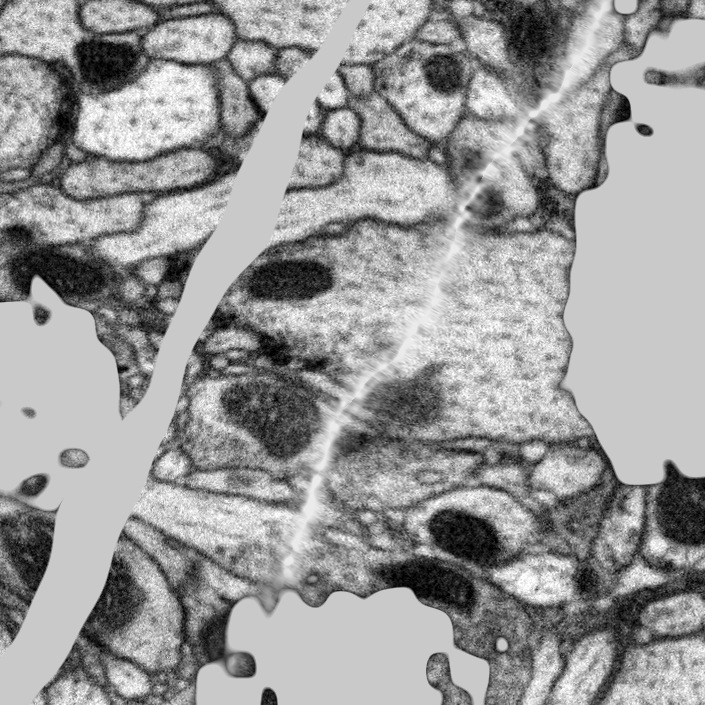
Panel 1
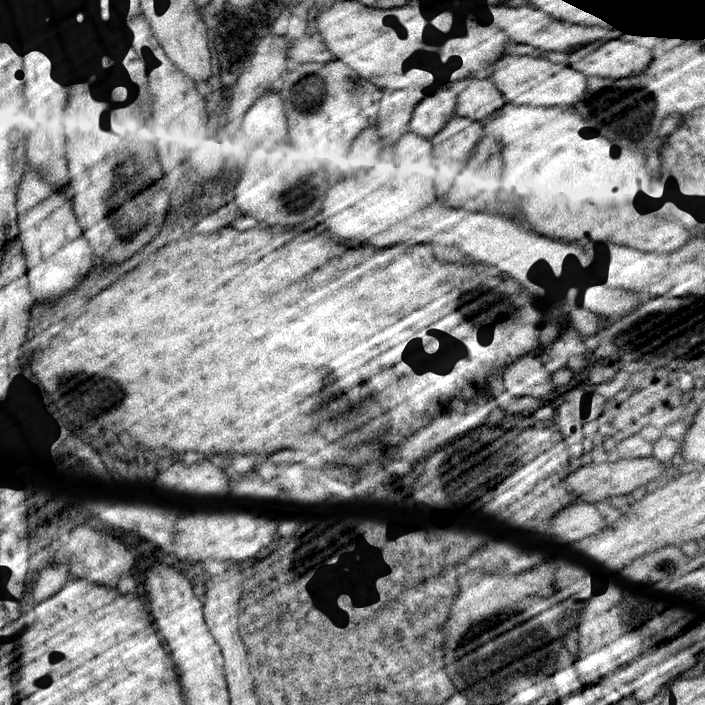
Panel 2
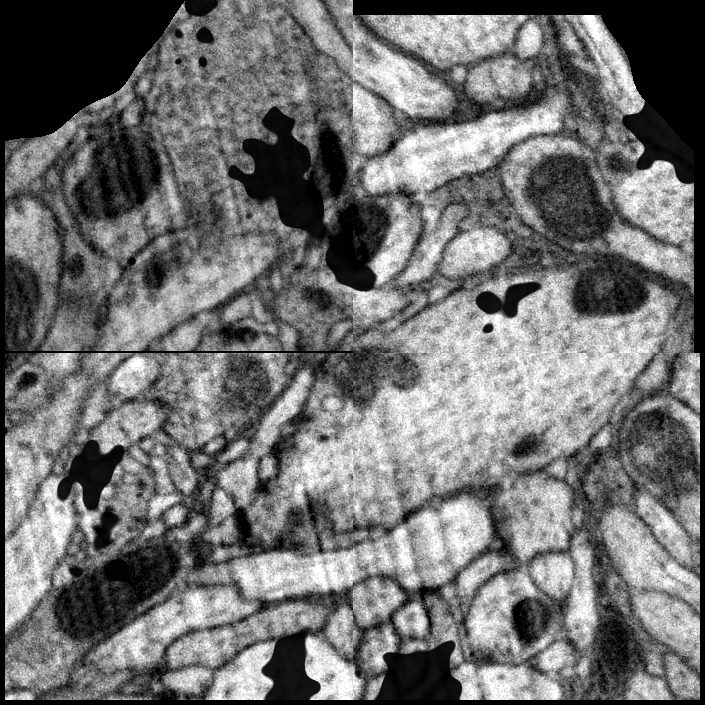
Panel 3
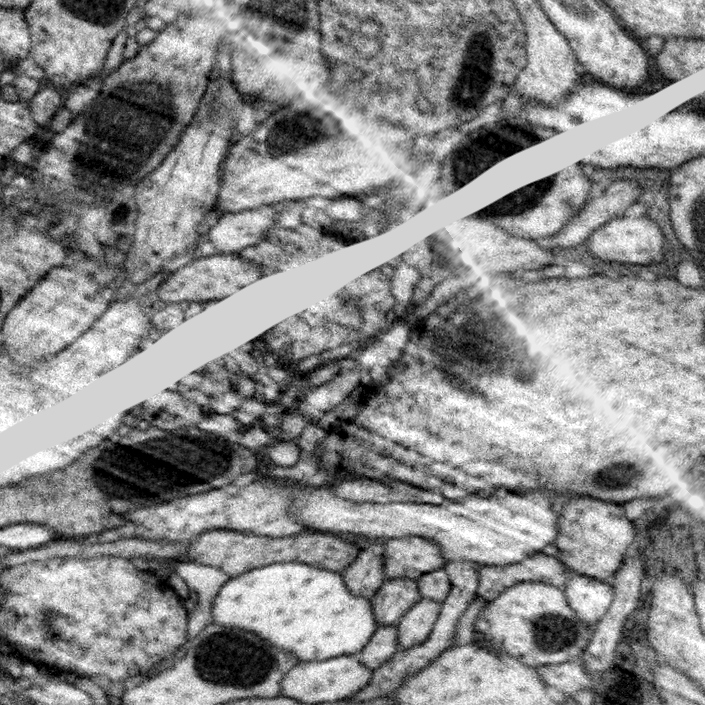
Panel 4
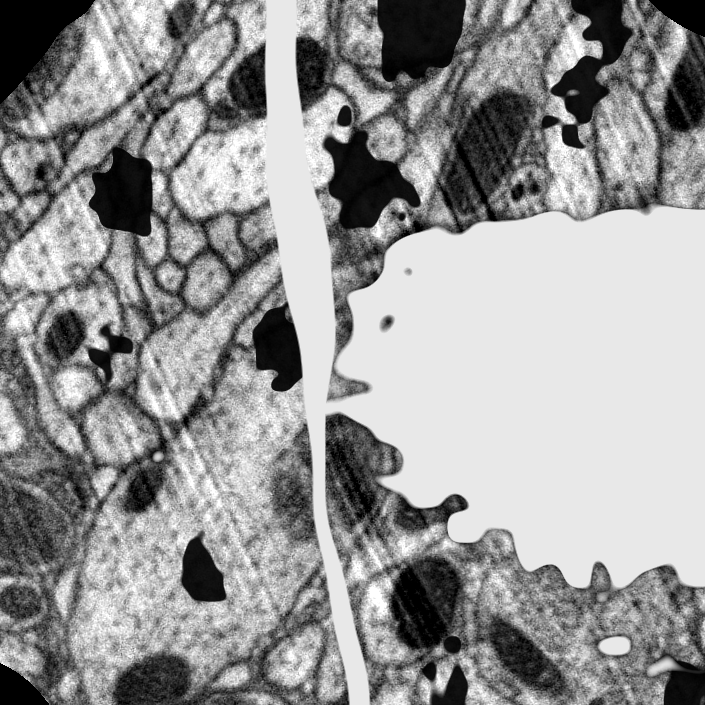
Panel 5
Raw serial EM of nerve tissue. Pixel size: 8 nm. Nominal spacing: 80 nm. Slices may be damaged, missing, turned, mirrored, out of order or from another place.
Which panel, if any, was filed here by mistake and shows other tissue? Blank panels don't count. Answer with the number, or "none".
none

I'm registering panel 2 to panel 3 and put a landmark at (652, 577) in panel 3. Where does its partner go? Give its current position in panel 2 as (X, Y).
(176, 74)

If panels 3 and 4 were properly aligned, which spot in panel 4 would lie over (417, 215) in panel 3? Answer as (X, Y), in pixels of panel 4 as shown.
(575, 188)

